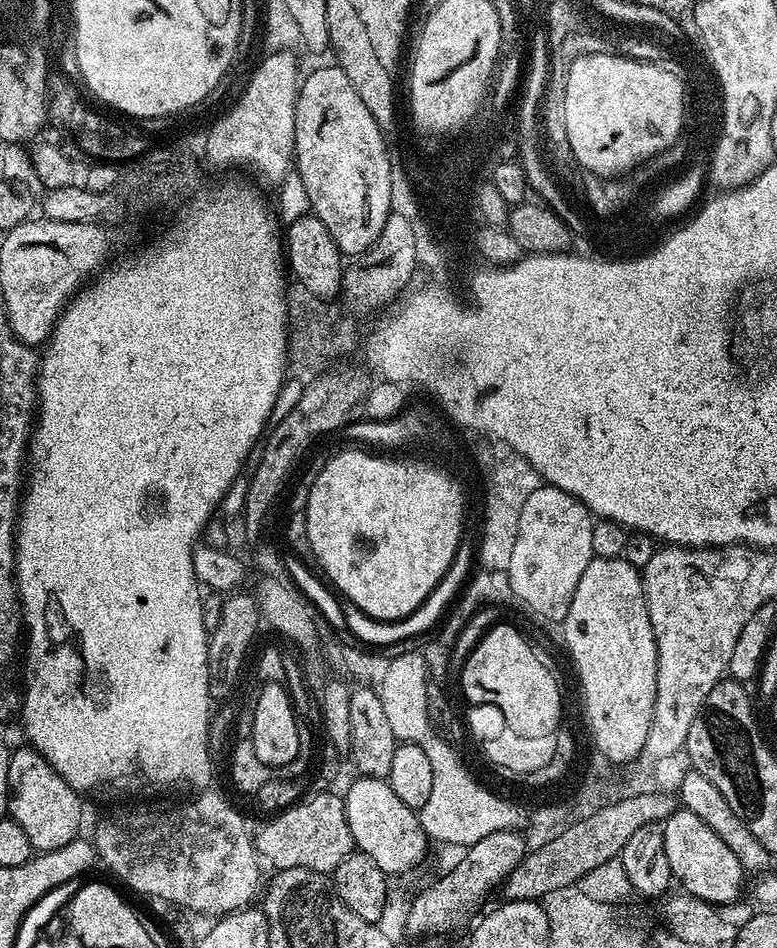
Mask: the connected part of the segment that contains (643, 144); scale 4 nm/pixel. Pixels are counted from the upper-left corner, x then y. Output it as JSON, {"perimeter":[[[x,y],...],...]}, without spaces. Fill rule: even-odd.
{"perimeter":[[[599,50],[596,53],[590,53],[582,57],[576,58],[576,61],[569,68],[568,77],[566,78],[566,130],[571,135],[569,140],[568,152],[578,163],[581,164],[583,171],[593,172],[594,175],[604,177],[621,177],[639,164],[643,164],[650,158],[650,153],[655,152],[657,148],[663,147],[665,143],[670,141],[678,127],[678,86],[676,81],[666,72],[660,72],[653,63],[644,63],[640,60],[631,60],[629,57],[613,54],[611,51]]]}

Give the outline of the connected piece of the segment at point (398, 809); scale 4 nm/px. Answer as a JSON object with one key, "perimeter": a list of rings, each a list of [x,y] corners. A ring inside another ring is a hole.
{"perimeter":[[[360,776],[343,793],[344,811],[350,822],[352,843],[359,851],[374,858],[386,874],[408,872],[428,852],[430,841],[422,830],[420,817],[394,790],[387,779],[375,780],[369,776]]]}

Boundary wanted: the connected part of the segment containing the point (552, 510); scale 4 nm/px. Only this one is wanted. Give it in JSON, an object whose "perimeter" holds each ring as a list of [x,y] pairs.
{"perimeter":[[[551,486],[534,490],[521,507],[517,537],[506,569],[515,599],[544,620],[562,622],[574,590],[594,559],[590,538],[594,517],[582,501]]]}

